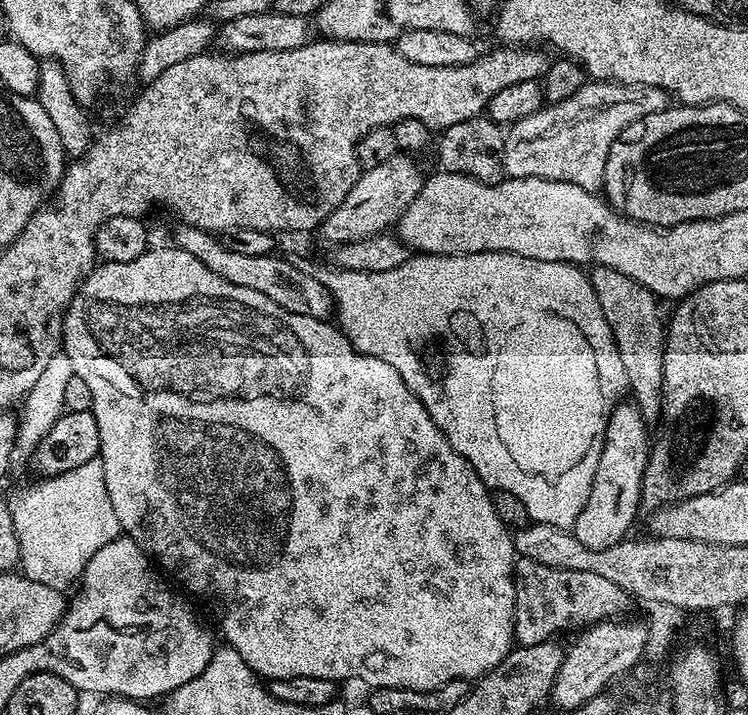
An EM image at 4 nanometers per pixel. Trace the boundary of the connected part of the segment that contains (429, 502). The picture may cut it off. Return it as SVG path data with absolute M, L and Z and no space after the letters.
M152 246L130 262L114 262L113 264L104 262L89 271L74 294L74 298L68 303L68 309L64 311L62 350L70 358L70 366L75 379L81 380L88 387L89 394L92 395L90 411L98 422L100 444L108 444L108 440L112 440L112 448L108 448L108 452L116 452L116 436L140 436L140 444L144 444L144 448L136 448L136 452L140 452L140 460L148 460L148 464L144 464L144 468L148 468L148 476L136 476L136 480L148 480L148 484L140 484L140 488L148 488L148 492L152 492L148 500L152 500L152 504L156 504L156 508L160 508L160 512L164 512L164 516L168 516L168 520L172 520L172 524L180 528L180 540L184 540L184 544L180 544L180 548L184 548L184 564L176 564L176 572L180 572L179 583L183 587L188 587L194 595L201 596L216 611L216 616L220 619L220 632L224 635L223 643L227 647L238 650L238 654L246 662L246 666L250 666L252 672L268 682L305 676L306 678L330 678L337 682L361 680L362 683L372 688L398 686L410 690L434 690L446 682L455 680L475 681L485 672L494 670L494 666L498 666L498 662L507 658L508 653L514 647L516 635L514 630L514 610L516 609L514 573L518 557L512 541L513 533L508 525L502 522L502 518L498 518L492 505L492 492L488 485L482 482L482 478L478 478L470 462L452 449L450 442L442 434L442 430L438 430L434 418L430 418L426 406L422 406L422 402L408 389L406 382L402 382L402 374L398 374L394 366L389 366L380 358L363 356L357 352L339 327L335 323L327 324L328 322L327 319L319 316L294 314L290 310L282 310L282 306L266 298L266 294L258 294L258 290L250 290L246 286L234 286L234 282L226 282L226 278L214 274L214 270L198 262L194 254L186 254L186 250L175 246L169 246L169 248Z

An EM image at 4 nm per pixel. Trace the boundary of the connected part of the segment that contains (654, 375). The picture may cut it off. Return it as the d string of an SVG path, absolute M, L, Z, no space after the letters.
M593 265L588 272L591 288L602 307L603 317L611 326L623 373L626 374L627 389L632 392L632 402L642 414L645 424L660 422L662 404L662 374L664 373L664 320L660 318L659 301L653 292L639 282L612 268Z

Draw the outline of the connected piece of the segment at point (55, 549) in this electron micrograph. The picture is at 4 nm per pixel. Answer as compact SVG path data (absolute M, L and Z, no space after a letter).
M99 459L37 481L11 501L14 530L20 543L20 568L23 575L42 582L42 586L68 590L84 575L86 562L106 542L121 535L118 514L110 506Z

